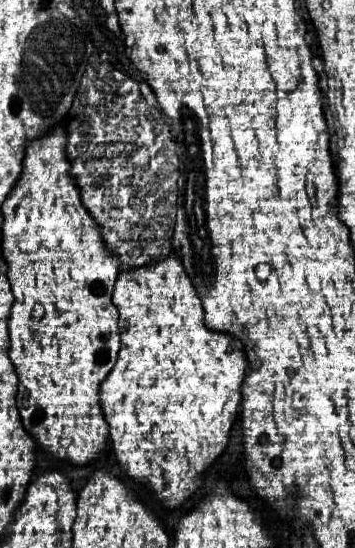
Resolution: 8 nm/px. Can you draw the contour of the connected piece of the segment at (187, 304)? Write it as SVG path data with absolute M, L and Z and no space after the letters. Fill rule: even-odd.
M174 253L130 273L120 273L112 301L120 313L122 345L114 369L100 387L100 407L110 427L112 451L124 475L144 483L166 509L176 509L202 487L204 473L228 445L242 399L244 351L236 337L210 331L204 325L202 303Z

